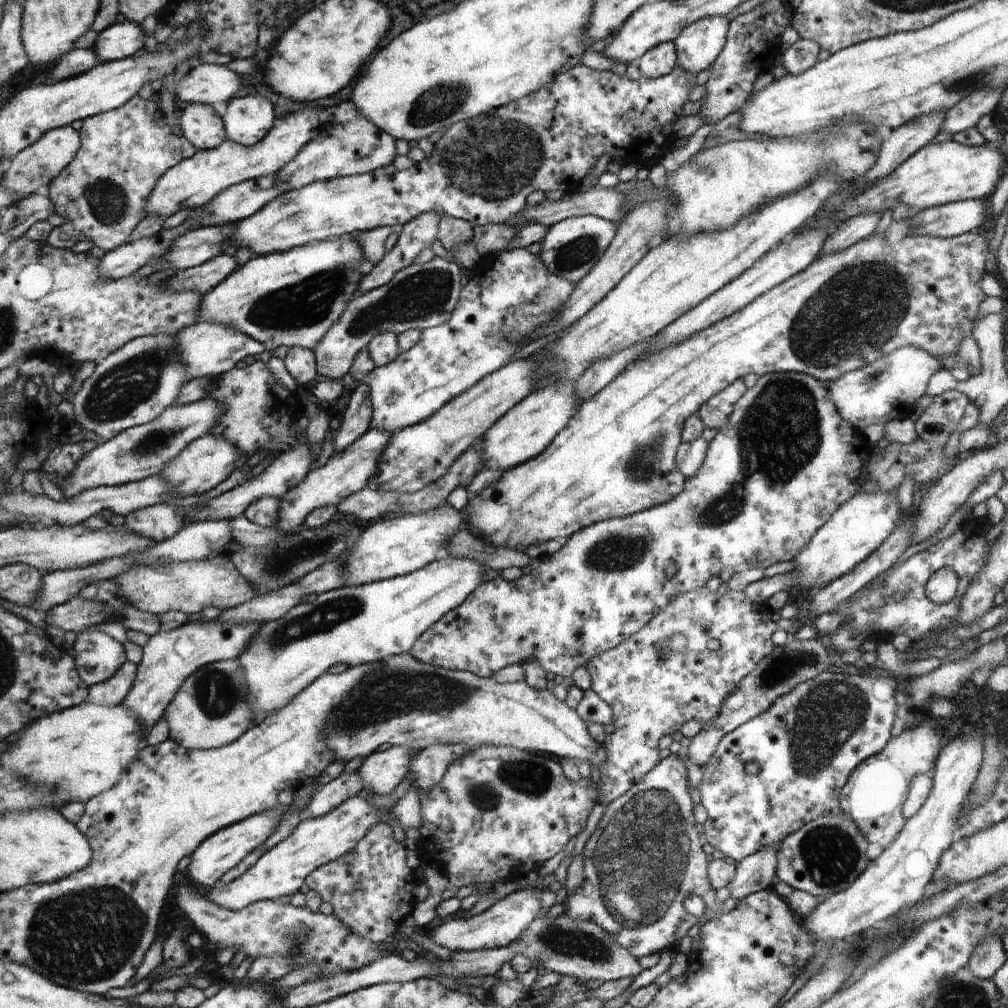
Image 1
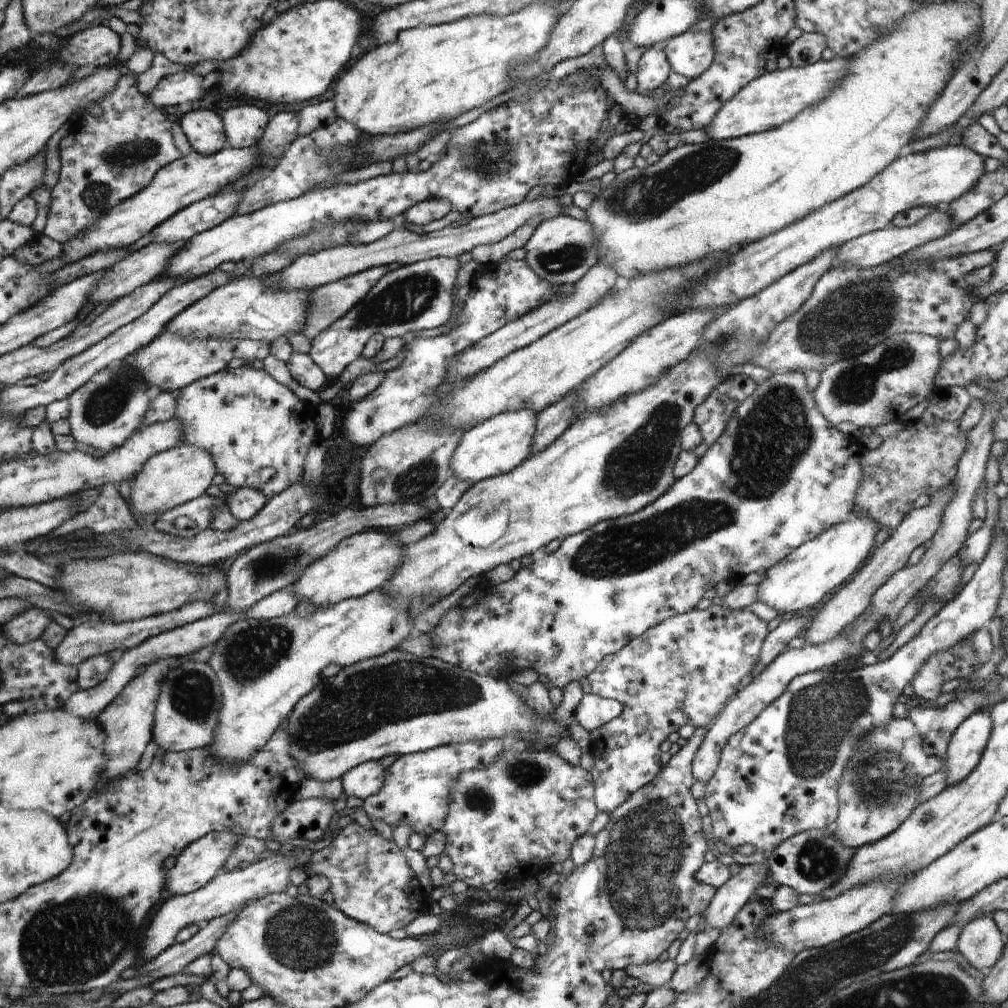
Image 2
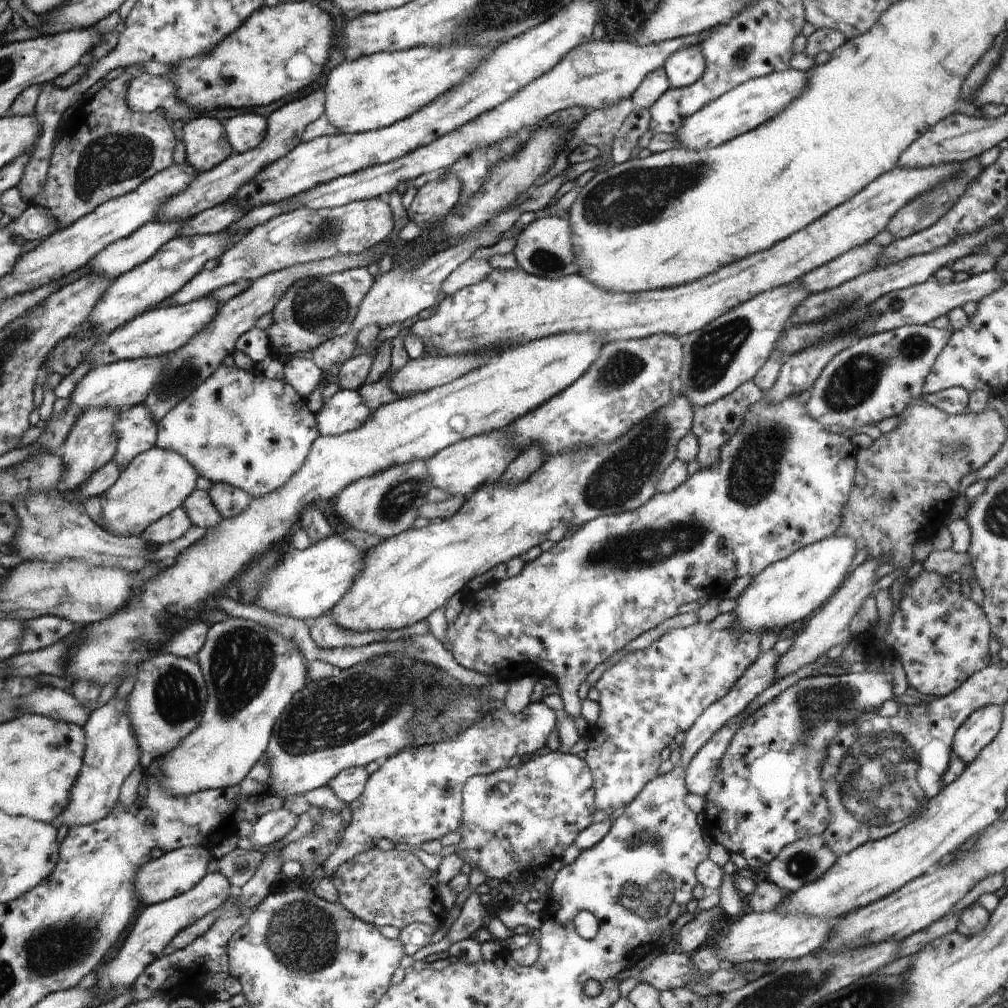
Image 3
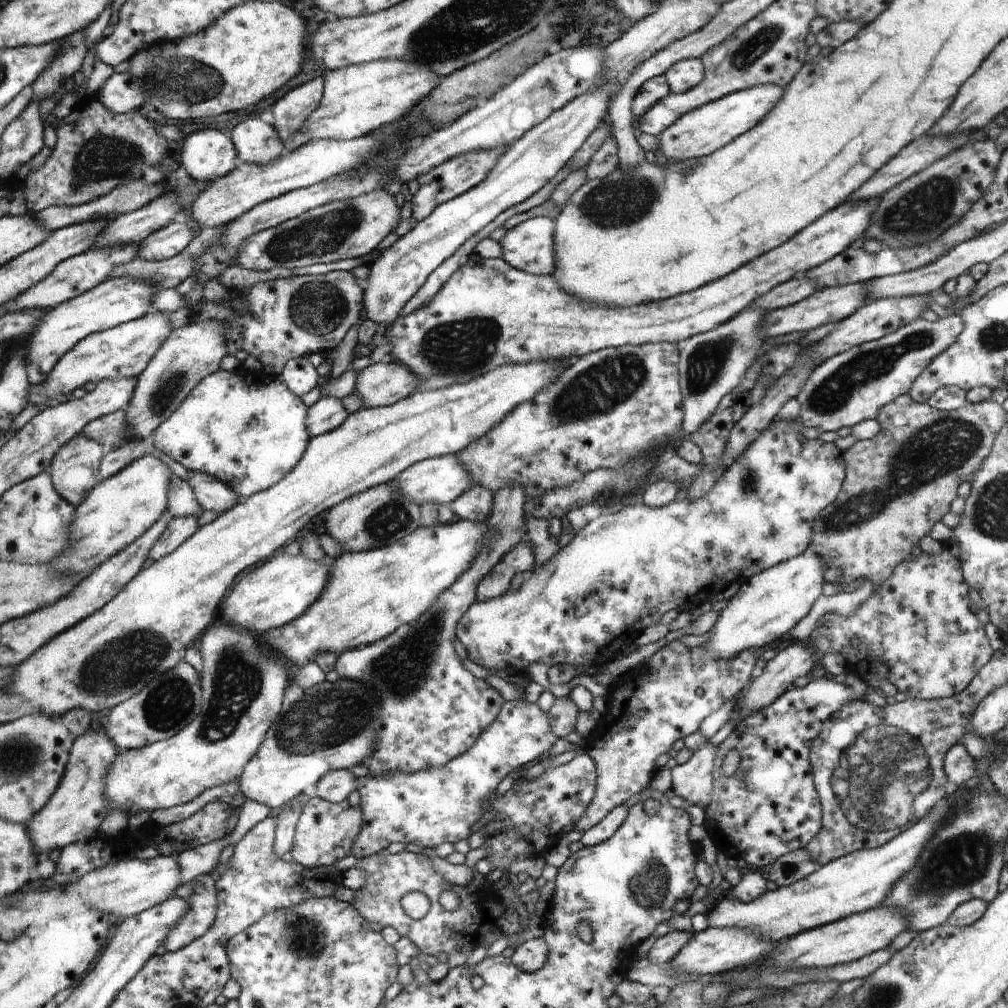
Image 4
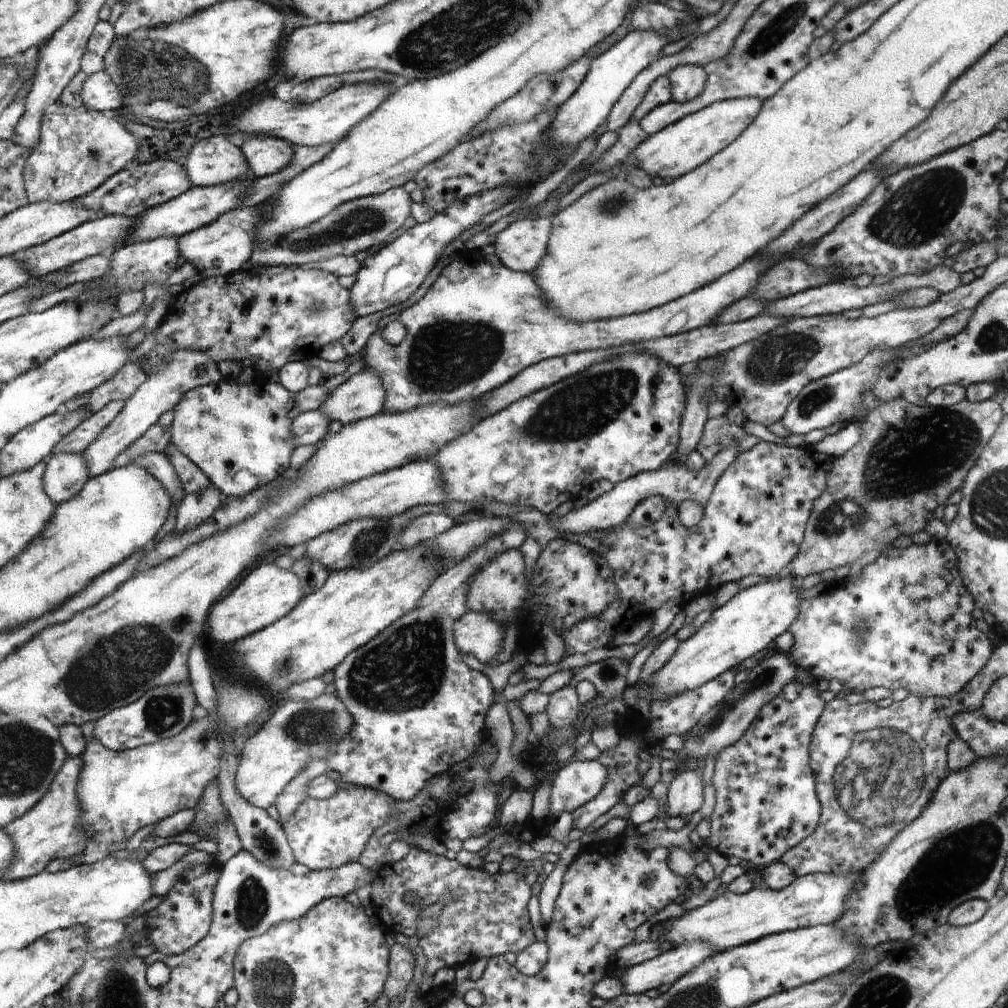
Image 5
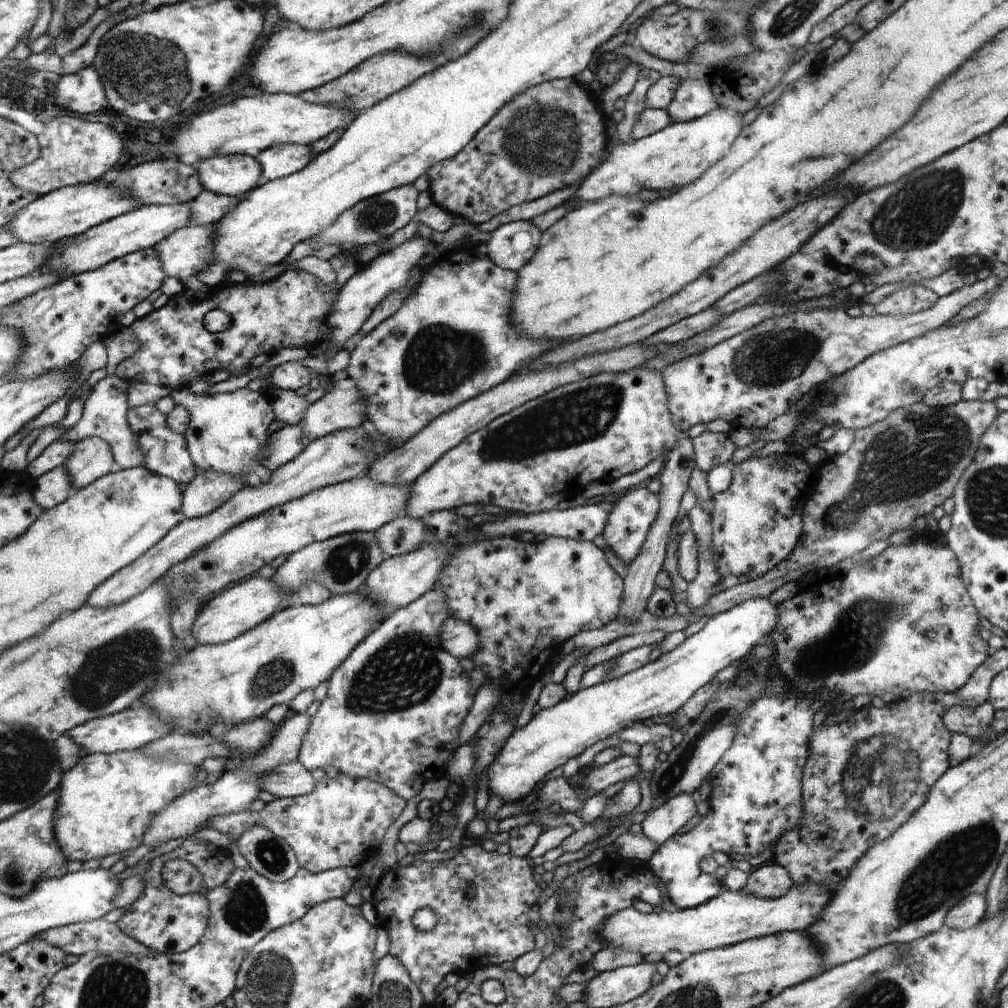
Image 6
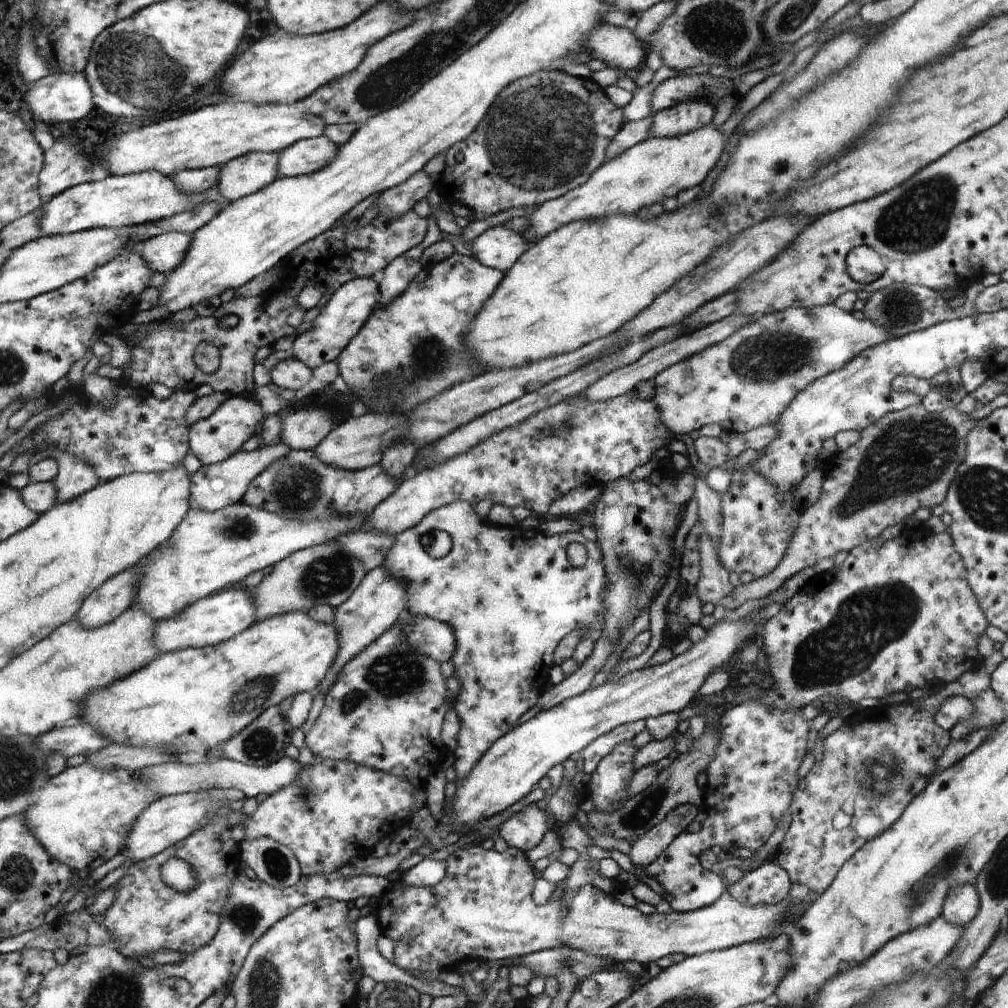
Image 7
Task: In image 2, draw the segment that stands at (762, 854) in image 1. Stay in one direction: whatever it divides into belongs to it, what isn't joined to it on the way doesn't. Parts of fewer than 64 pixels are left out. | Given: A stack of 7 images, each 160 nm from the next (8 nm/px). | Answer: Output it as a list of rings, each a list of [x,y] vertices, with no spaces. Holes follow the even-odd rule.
[[[756,863],[735,868],[732,876],[715,892],[710,904],[706,907],[704,914],[704,928],[720,929],[726,928],[734,922],[738,911],[750,900],[750,896],[756,893],[756,889],[766,884],[767,863]]]

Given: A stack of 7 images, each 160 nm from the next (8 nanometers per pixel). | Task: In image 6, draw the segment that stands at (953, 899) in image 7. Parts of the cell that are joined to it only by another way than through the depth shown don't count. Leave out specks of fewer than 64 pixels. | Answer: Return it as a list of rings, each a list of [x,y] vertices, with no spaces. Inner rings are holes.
[[[969,894],[946,913],[944,927],[965,931],[977,925],[986,914],[984,896]]]

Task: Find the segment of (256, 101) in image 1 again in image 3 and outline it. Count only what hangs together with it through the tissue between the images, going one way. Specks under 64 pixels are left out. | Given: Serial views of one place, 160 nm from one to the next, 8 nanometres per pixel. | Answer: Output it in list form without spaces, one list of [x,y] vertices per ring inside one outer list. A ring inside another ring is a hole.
[[[238,114],[224,120],[223,123],[229,143],[236,153],[256,148],[268,134],[266,120],[258,114]]]

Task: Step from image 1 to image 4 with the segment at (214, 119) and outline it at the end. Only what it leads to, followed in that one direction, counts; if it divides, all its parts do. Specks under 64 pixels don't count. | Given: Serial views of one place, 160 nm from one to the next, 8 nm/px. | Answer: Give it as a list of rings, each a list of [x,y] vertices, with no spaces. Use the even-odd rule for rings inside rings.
[[[212,128],[192,134],[178,162],[198,185],[207,185],[229,175],[236,168],[236,156],[236,145],[228,133]]]

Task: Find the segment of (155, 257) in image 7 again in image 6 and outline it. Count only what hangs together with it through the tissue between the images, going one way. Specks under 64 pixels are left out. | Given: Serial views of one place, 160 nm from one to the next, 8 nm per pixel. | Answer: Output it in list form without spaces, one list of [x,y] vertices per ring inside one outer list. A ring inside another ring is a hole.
[[[216,224],[186,225],[174,231],[172,235],[158,243],[156,250],[166,274],[173,276],[181,282],[187,281],[191,276],[200,274],[205,266],[214,260],[214,240],[216,238]]]

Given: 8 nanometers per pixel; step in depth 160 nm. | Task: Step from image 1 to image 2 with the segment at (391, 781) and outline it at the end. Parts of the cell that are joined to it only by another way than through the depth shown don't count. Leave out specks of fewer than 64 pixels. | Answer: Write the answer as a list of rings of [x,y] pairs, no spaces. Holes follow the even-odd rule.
[[[366,761],[342,775],[340,779],[343,792],[346,792],[348,797],[356,796],[364,800],[378,792],[385,779],[385,769],[380,765],[380,761]]]

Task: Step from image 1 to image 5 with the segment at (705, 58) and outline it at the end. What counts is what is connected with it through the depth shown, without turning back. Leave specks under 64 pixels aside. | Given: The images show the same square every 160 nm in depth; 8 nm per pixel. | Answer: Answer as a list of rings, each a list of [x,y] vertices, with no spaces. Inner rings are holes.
[[[680,65],[667,74],[672,101],[685,103],[694,100],[705,87],[707,74],[702,67]]]

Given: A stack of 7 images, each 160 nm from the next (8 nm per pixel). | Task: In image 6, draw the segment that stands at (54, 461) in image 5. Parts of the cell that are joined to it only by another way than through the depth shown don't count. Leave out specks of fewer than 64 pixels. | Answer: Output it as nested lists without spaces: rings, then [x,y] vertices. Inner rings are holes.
[[[63,466],[43,474],[32,483],[35,489],[33,499],[42,510],[57,507],[72,493],[72,476]]]

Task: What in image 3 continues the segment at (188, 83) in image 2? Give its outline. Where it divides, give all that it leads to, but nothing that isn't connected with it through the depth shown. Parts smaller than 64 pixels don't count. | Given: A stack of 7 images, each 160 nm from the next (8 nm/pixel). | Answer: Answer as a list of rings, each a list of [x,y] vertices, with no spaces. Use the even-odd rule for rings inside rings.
[[[140,73],[132,76],[125,100],[134,112],[151,113],[173,102],[175,90],[175,84],[166,76]]]

